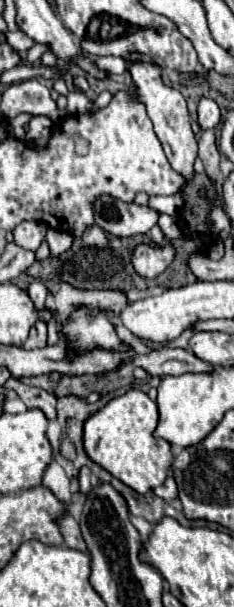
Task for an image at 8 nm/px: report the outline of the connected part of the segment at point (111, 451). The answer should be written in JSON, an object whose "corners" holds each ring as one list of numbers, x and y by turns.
{"corners":[[128,390,126,394,112,398,104,408,90,414,84,422,84,450,92,462,108,470,114,478,130,486,138,494,160,486,170,468,172,450,166,440,154,438,152,432,158,424,156,402,152,402,142,390]]}

